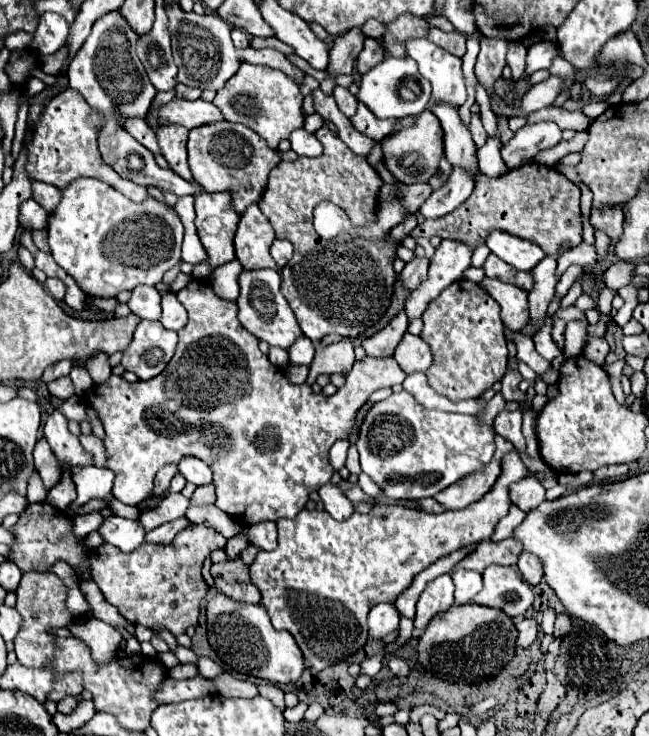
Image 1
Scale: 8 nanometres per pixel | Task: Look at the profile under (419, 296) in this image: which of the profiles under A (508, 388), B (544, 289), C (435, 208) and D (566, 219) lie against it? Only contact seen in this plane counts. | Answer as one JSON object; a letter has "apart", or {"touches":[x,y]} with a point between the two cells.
{"A":"apart","B":"apart","C":"apart","D":{"touches":[459,242]}}

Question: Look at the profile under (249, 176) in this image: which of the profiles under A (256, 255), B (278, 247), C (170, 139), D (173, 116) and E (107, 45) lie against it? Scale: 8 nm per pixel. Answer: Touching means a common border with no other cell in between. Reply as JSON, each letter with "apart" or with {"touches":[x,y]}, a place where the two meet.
{"A":{"touches":[248,206]},"B":"apart","C":{"touches":[186,156]},"D":{"touches":[206,124]},"E":{"touches":[199,184]}}

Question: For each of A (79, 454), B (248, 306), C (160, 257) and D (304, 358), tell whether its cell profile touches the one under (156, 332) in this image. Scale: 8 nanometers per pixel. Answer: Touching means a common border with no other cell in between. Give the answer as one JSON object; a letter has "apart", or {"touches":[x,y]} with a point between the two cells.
{"A":"apart","B":"apart","C":"apart","D":"apart"}

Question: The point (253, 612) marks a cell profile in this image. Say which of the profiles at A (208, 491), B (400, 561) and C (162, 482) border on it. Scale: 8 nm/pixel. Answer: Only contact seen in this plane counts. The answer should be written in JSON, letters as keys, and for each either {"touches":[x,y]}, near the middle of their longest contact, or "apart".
{"A":"apart","B":{"touches":[287,632]},"C":"apart"}

